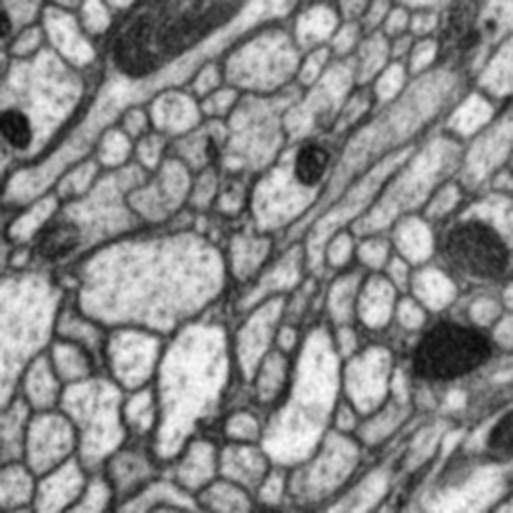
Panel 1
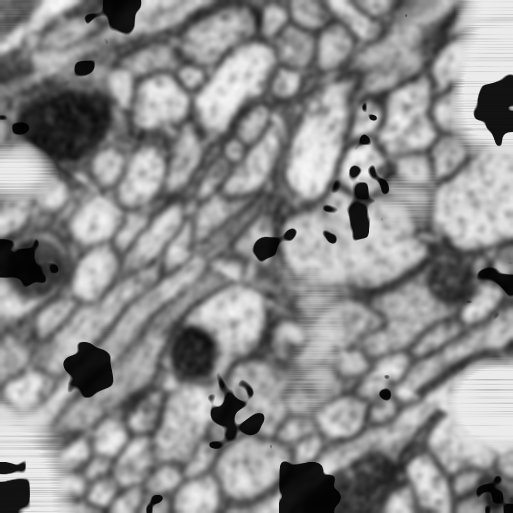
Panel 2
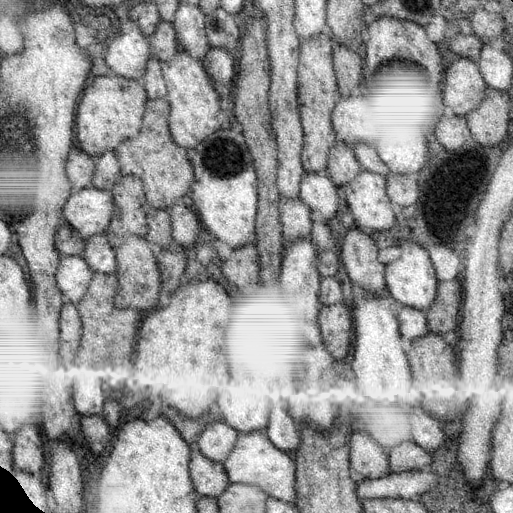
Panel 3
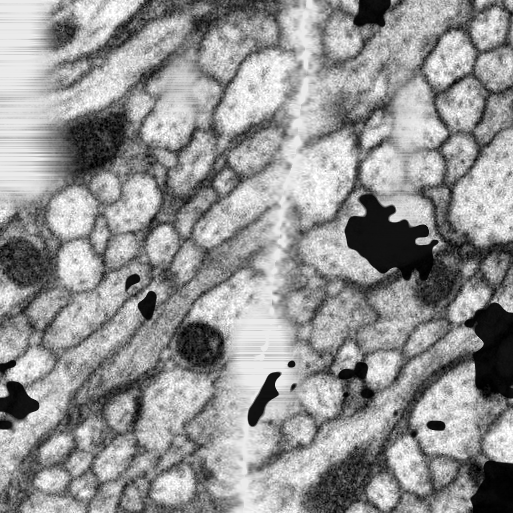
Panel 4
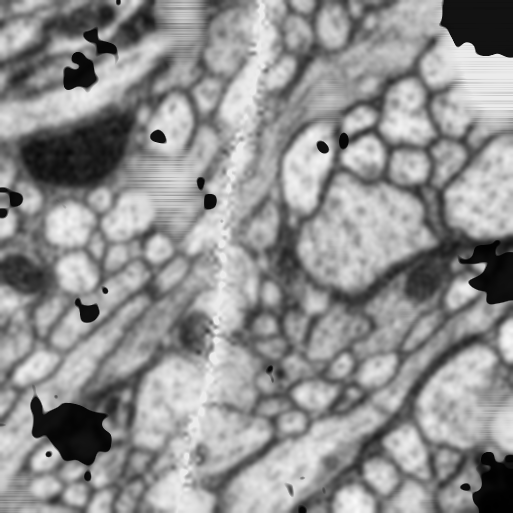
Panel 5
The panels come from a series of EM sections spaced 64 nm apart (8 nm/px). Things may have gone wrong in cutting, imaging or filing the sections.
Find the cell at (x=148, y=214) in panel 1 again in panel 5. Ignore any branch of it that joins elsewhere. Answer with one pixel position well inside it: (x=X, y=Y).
(x=334, y=336)

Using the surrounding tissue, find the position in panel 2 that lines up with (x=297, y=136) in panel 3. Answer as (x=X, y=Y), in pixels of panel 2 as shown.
(x=132, y=305)

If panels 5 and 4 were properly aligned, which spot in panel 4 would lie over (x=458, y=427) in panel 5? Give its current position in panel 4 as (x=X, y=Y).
(x=451, y=439)

